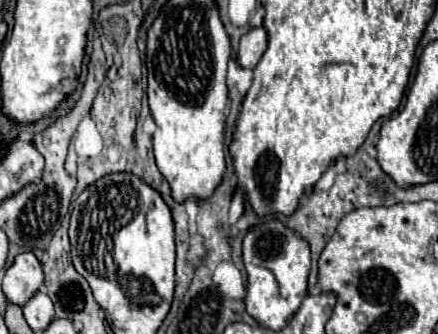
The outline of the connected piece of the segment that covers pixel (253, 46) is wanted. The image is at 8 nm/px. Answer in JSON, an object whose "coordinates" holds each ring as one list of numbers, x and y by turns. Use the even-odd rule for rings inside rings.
{"coordinates":[[263,26,251,28,247,34,241,36,237,62,243,68,255,68,255,64,261,60,263,52,267,50,267,32]]}

